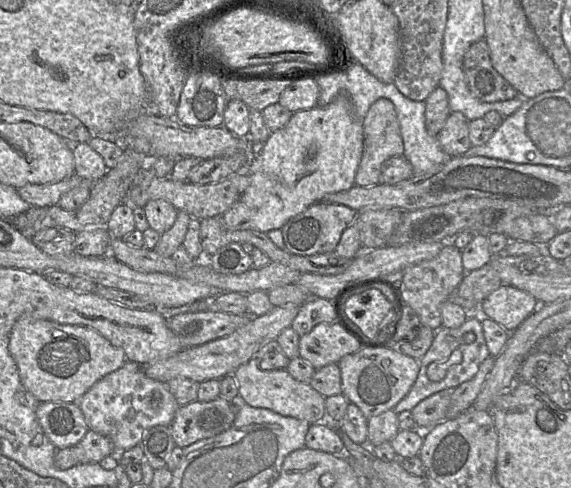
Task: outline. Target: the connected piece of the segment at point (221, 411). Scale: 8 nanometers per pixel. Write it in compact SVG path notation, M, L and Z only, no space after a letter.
M220 396L208 402L196 400L180 406L170 424L175 445L184 448L226 431L236 414L236 402Z

